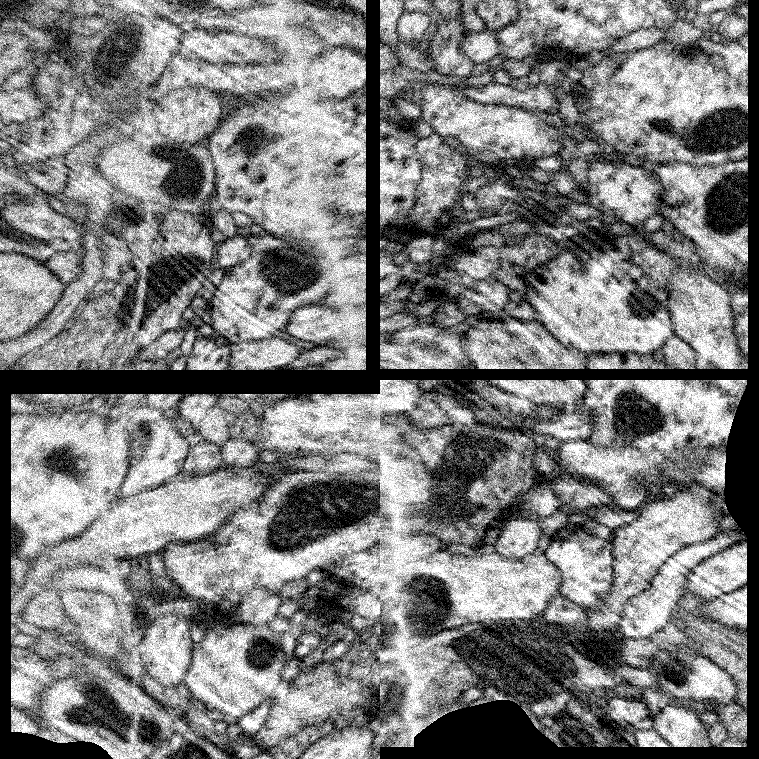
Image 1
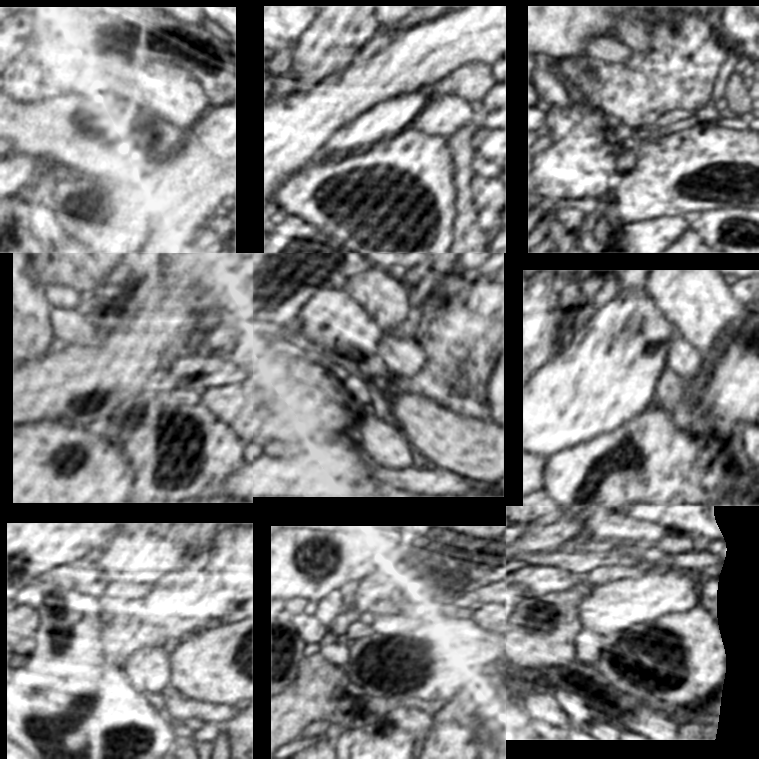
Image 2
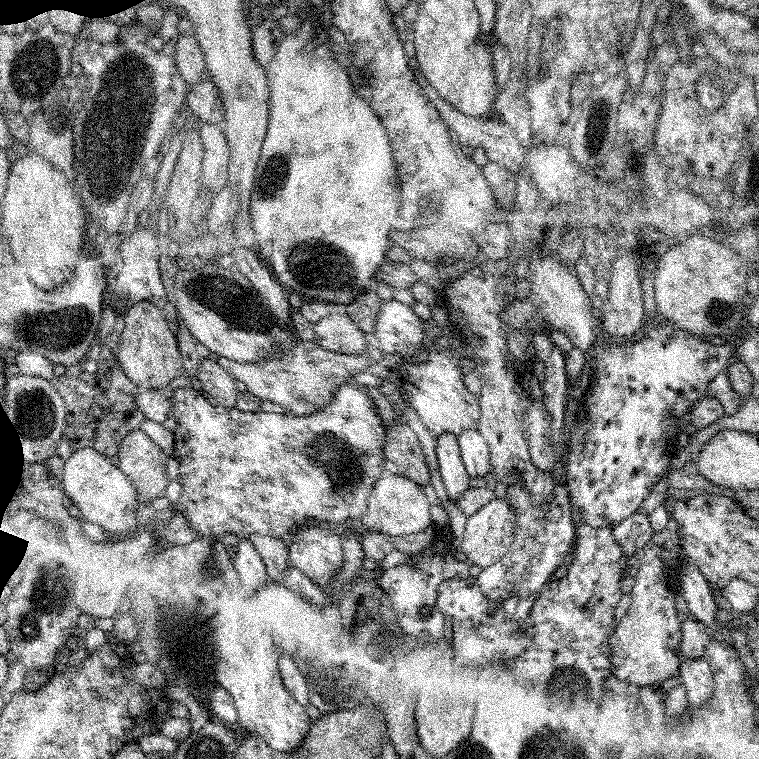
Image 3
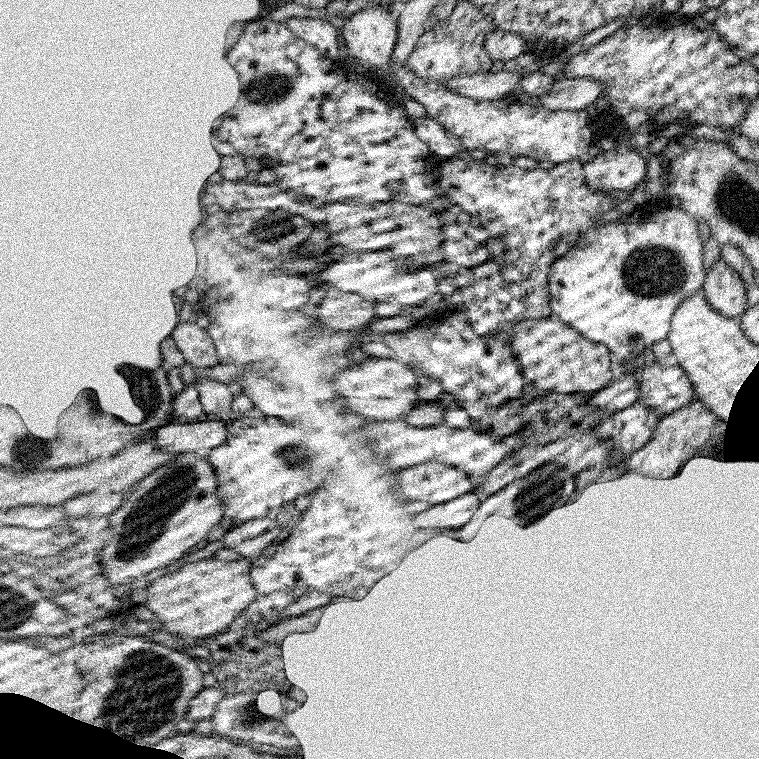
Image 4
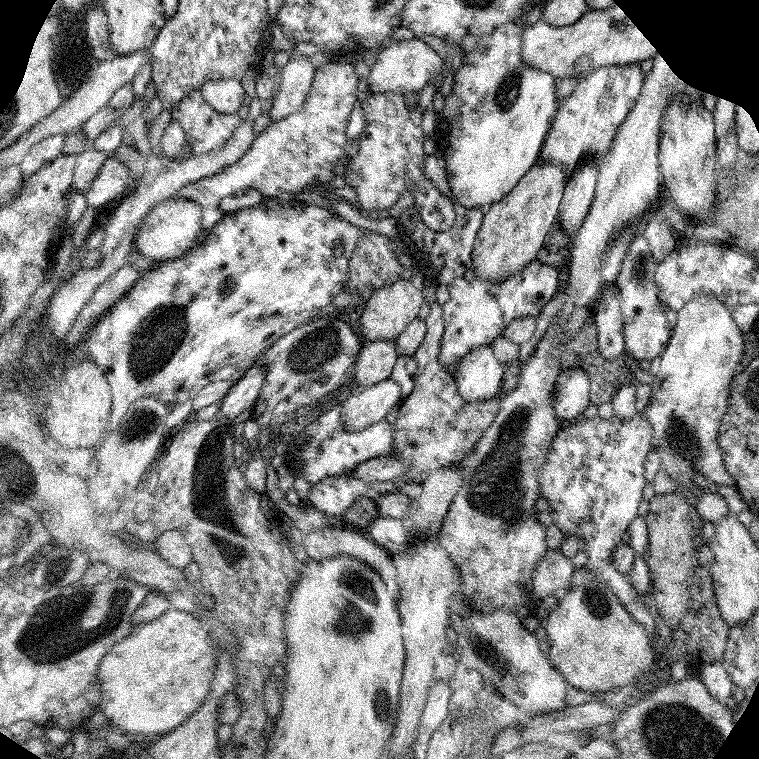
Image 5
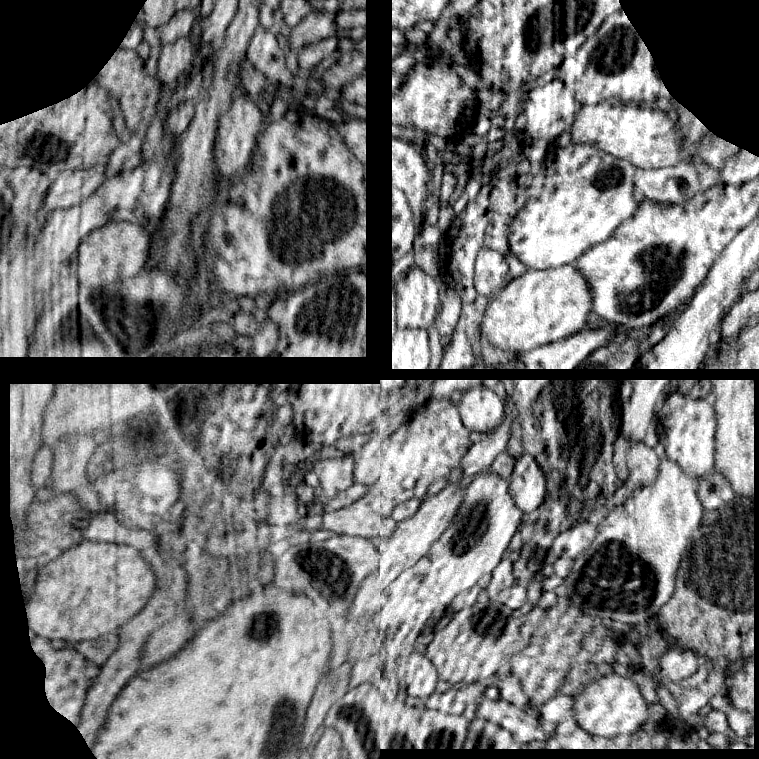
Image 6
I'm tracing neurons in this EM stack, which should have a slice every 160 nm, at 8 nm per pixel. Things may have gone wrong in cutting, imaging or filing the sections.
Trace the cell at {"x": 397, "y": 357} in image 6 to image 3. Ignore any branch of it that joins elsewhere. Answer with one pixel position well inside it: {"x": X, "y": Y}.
{"x": 474, "y": 455}

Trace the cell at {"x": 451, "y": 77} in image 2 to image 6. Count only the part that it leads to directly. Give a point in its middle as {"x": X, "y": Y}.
{"x": 265, "y": 50}

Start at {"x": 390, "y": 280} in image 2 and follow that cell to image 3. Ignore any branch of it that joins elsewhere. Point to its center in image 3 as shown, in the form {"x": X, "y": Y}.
{"x": 490, "y": 532}

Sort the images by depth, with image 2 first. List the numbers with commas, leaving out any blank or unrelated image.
2, 6, 1, 5, 4, 3

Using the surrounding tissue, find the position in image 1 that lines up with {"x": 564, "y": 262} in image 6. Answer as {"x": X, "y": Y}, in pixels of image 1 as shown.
{"x": 557, "y": 343}

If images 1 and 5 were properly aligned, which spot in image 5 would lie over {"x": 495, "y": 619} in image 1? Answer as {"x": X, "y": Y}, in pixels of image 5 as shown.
{"x": 732, "y": 386}

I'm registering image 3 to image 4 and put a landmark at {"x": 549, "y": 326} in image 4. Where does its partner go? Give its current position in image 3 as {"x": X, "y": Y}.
{"x": 448, "y": 654}

